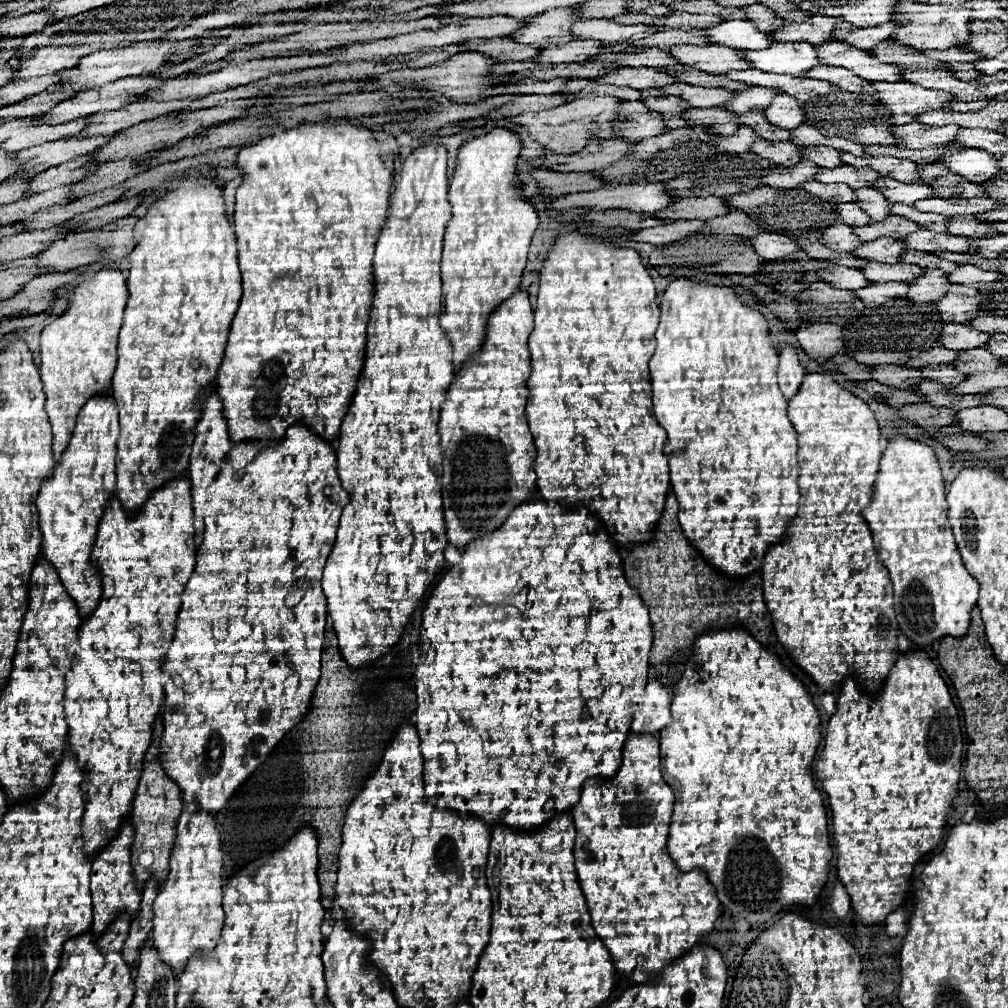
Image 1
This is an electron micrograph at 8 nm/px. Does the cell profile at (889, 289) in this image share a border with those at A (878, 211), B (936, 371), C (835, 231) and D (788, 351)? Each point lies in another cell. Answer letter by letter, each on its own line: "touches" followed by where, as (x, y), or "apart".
A: apart
B: apart
C: apart
D: apart

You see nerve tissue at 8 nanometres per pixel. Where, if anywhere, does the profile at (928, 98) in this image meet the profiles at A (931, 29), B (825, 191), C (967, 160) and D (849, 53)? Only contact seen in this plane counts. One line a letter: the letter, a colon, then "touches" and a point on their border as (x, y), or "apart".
A: apart
B: apart
C: apart
D: touches (889, 81)

